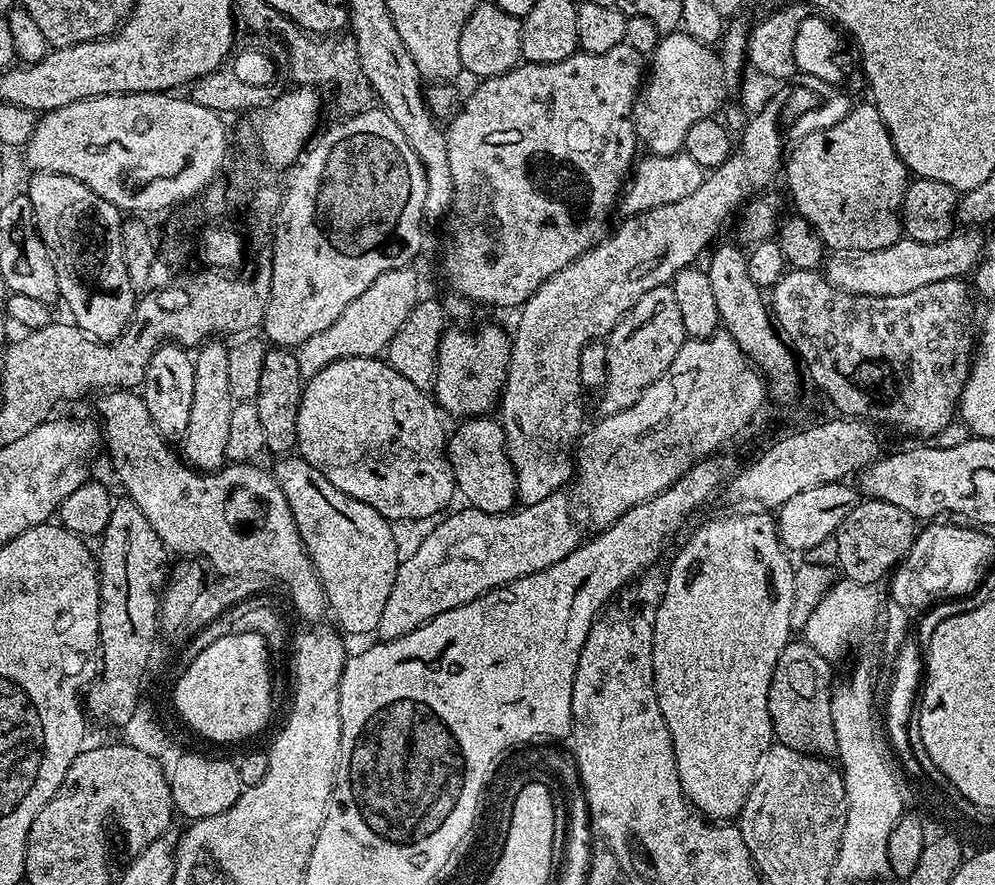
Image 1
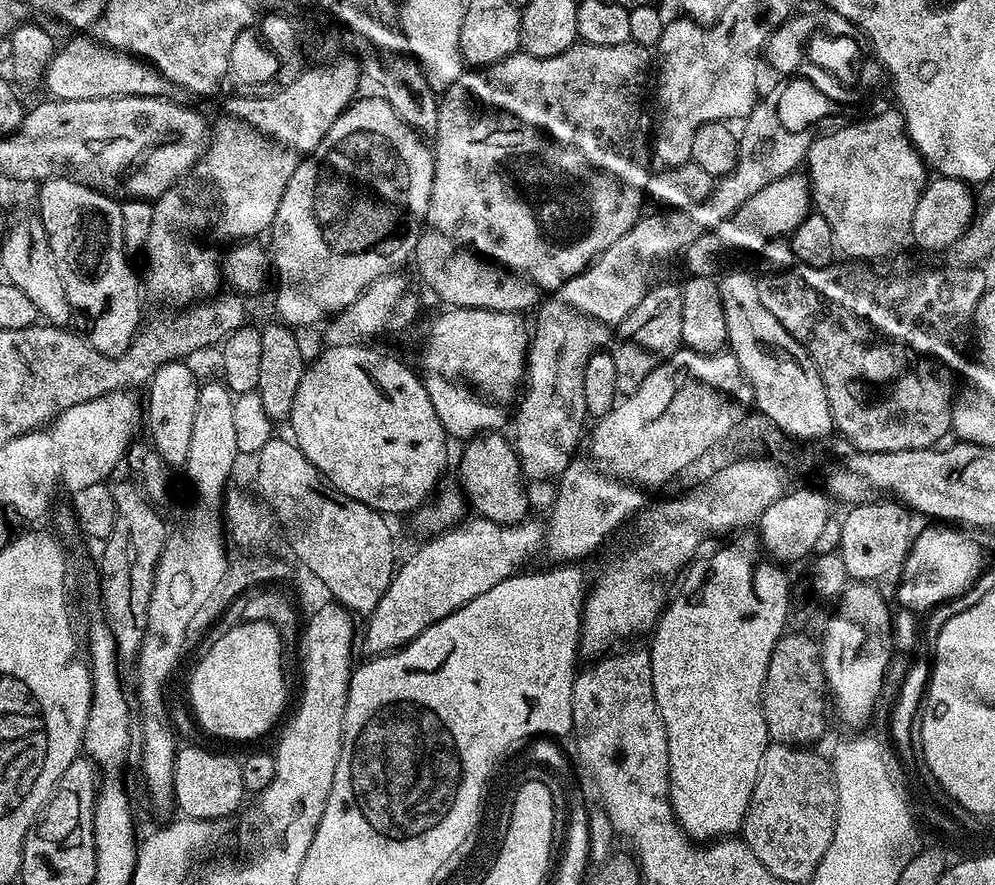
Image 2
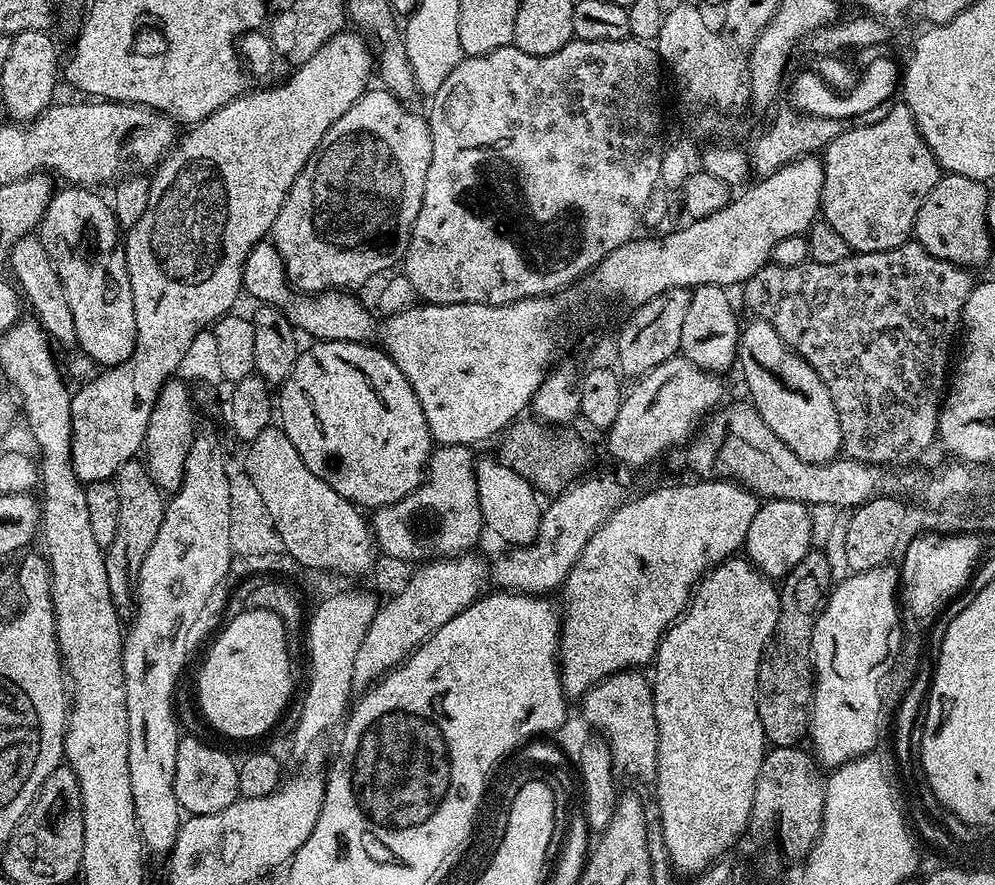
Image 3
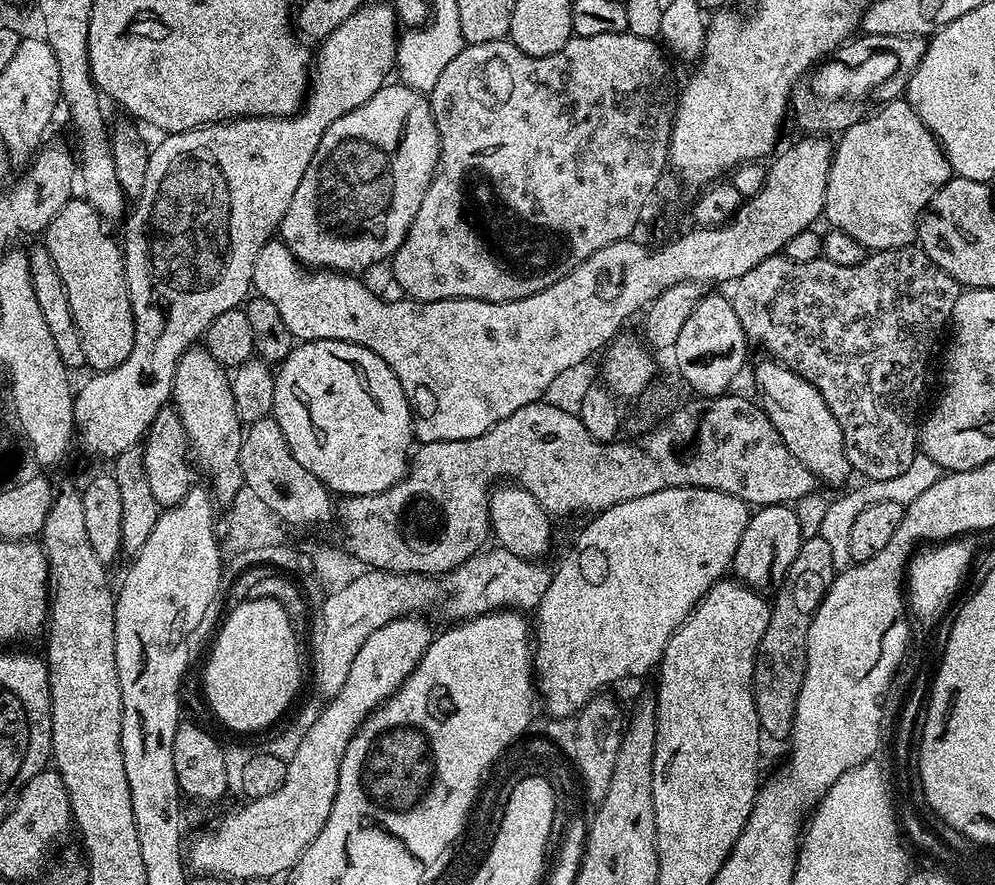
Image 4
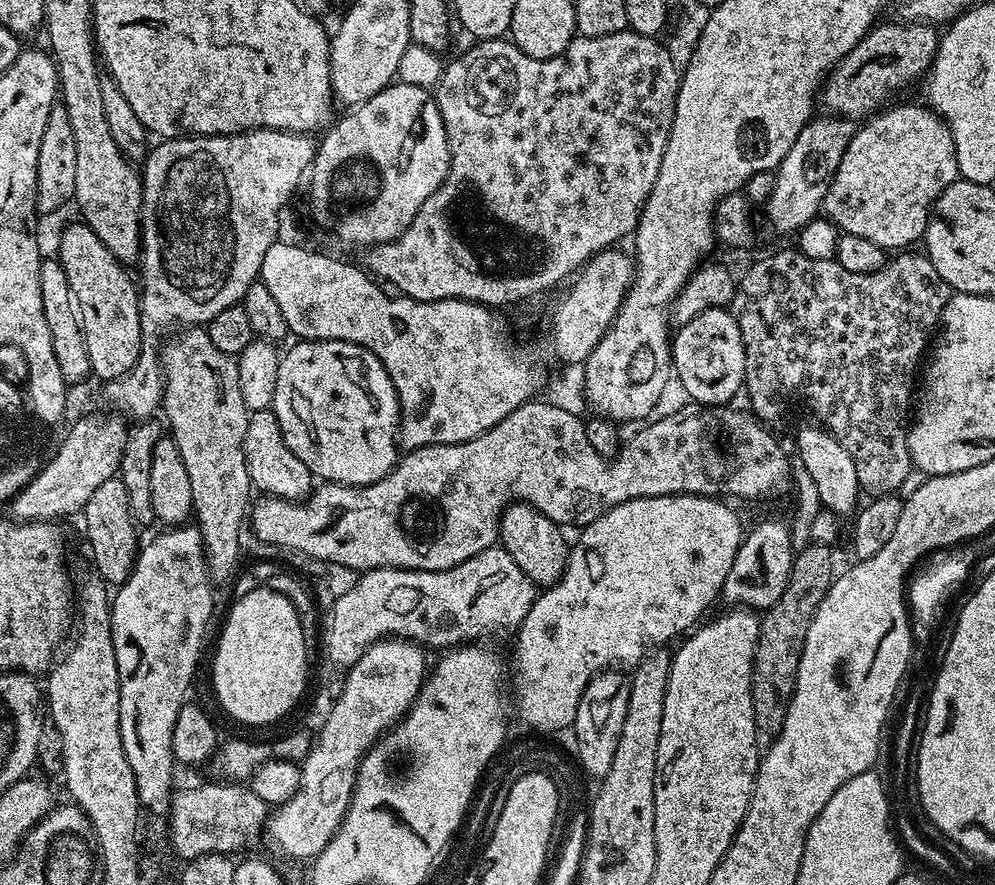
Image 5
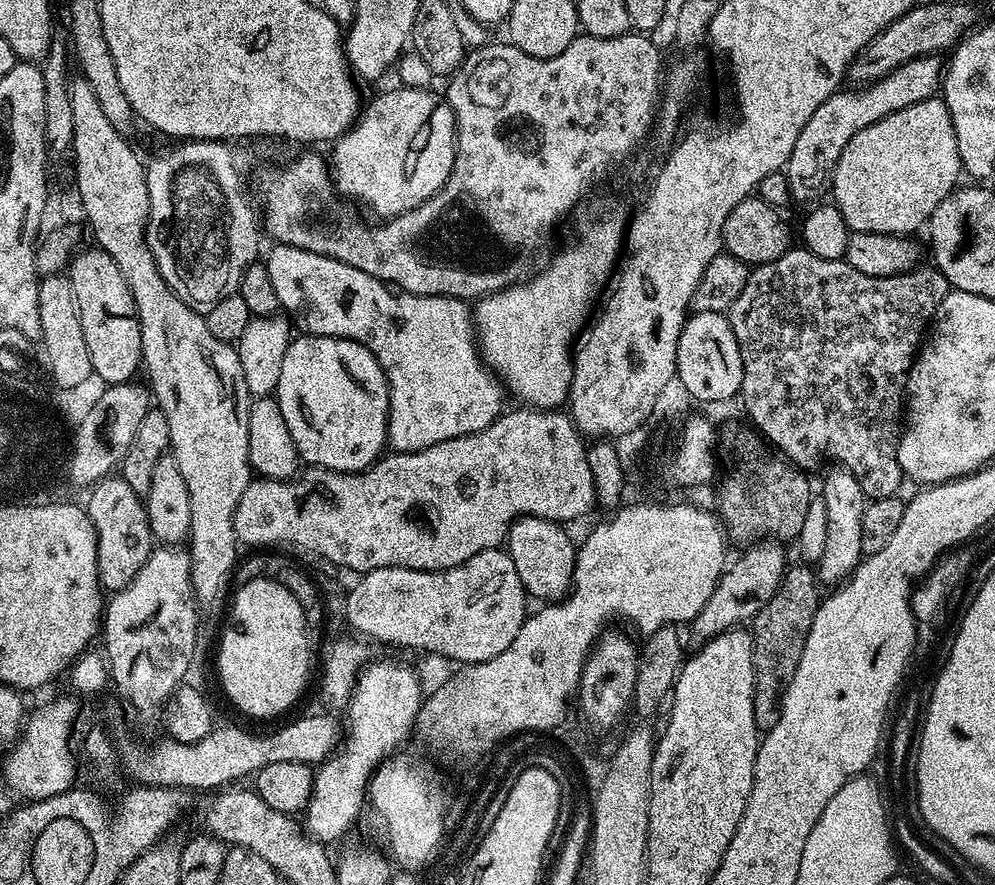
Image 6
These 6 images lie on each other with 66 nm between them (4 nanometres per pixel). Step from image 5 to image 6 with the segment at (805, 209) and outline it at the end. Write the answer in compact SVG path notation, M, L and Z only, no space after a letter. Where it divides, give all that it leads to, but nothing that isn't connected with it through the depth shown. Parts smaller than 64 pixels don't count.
M939 55L919 56L894 70L890 70L873 84L855 87L852 92L841 90L835 92L814 114L810 122L802 126L802 134L798 134L798 142L794 142L794 154L790 154L786 165L788 190L793 201L815 201L820 191L829 187L832 172L838 166L838 158L842 158L842 150L846 150L846 142L858 134L858 130L866 130L874 122L894 114L898 110L906 110L906 106L914 106L918 102L933 99L942 88L942 60Z

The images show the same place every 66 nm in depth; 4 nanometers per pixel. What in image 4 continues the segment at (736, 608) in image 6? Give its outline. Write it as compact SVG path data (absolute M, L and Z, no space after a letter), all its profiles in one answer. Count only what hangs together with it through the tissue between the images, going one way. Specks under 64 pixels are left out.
M765 504L757 507L748 517L746 530L738 542L738 550L732 559L731 571L735 579L749 588L775 589L798 557L800 544L806 539L805 529L800 528L795 507L786 504Z

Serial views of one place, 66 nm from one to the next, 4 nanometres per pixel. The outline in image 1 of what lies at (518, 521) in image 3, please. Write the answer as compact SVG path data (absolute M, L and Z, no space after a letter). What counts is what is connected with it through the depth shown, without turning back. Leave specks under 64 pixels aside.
M491 415L473 416L459 421L456 429L451 429L446 440L448 460L456 479L459 495L465 496L471 507L486 514L499 516L501 512L513 511L517 503L516 471L508 456L508 443L499 419Z

